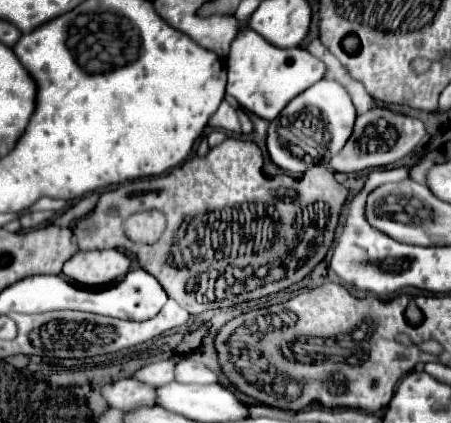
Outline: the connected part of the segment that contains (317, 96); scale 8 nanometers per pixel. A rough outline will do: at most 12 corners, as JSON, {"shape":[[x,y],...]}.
{"shape":[[322,79],[294,97],[268,127],[270,159],[304,173],[308,161],[278,141],[284,127],[334,157],[356,109],[346,89]]}

